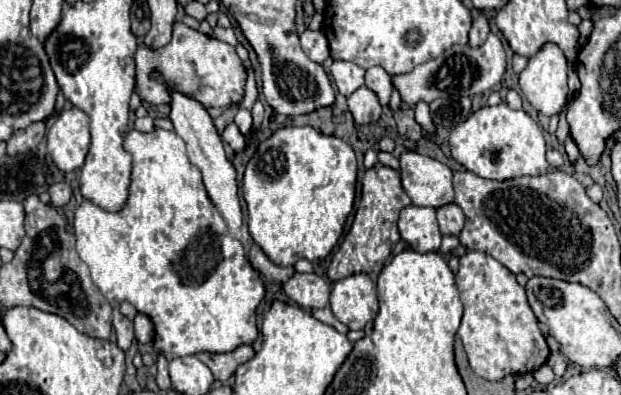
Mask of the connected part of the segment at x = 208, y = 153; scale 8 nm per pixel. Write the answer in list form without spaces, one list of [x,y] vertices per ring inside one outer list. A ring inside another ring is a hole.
[[[172,90],[170,92],[170,120],[174,124],[174,130],[176,134],[186,142],[186,148],[188,148],[188,158],[190,162],[202,172],[202,178],[204,178],[204,186],[206,186],[206,192],[208,192],[208,198],[212,200],[212,204],[216,206],[216,210],[222,214],[222,218],[226,220],[226,226],[228,230],[232,232],[232,236],[238,239],[246,254],[248,254],[254,241],[252,237],[245,232],[241,232],[241,226],[244,222],[244,213],[242,206],[240,206],[240,198],[238,198],[238,182],[236,182],[236,170],[232,166],[232,162],[226,158],[226,152],[224,152],[224,142],[220,138],[220,132],[218,128],[214,126],[214,120],[212,116],[208,114],[208,110],[198,102],[194,100],[192,96],[186,96],[182,92],[176,92]]]

